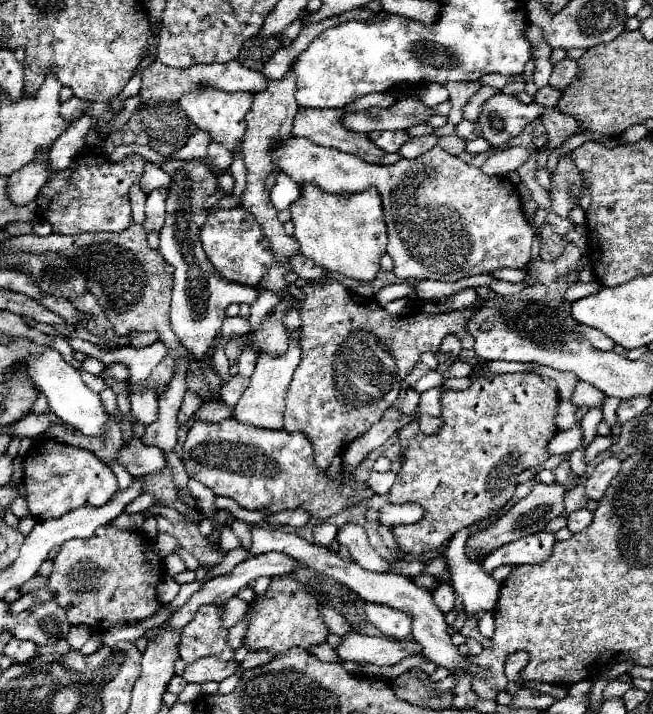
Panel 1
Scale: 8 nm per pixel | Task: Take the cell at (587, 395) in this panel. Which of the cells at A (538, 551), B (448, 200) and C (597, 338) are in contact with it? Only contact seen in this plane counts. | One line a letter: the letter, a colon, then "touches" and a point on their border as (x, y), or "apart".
A: apart
B: apart
C: apart

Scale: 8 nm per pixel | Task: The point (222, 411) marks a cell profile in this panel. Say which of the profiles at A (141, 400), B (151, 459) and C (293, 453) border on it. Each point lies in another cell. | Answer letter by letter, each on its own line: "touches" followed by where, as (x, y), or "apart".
A: apart
B: apart
C: touches (213, 421)

